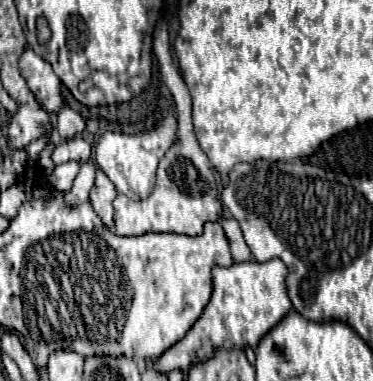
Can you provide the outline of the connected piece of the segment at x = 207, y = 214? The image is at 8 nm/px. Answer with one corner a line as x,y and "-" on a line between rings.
161,17
155,26
155,42
153,52
159,60
163,84
173,94
177,112
179,112
179,128
177,128
177,140
175,144
165,152
165,156
159,162
157,168
157,180
153,192
145,200
129,200
123,194
117,194
113,208
115,208
115,234
119,236
141,236
147,232
175,232
175,234
187,234
187,236
199,236
203,232
203,224
207,220
217,222
221,218
221,200
213,176
213,168
205,156
205,152
199,148
193,124
191,124
191,96
189,90
177,72
171,55
169,45
168,24

